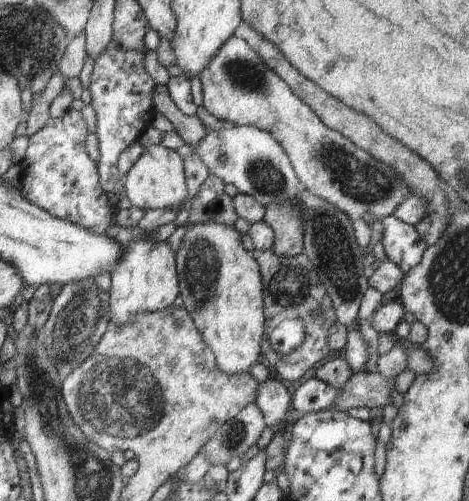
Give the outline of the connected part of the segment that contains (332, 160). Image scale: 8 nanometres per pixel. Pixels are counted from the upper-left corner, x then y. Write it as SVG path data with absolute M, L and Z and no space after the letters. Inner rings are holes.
M232 34L199 73L199 78L203 87L203 106L212 115L219 120L229 121L231 125L250 124L268 132L284 148L301 183L313 194L336 206L352 222L360 217L374 222L392 216L399 205L412 194L411 187L396 170L356 147L355 143L341 133L326 127L311 107L292 93L286 82L263 62L246 40Z

